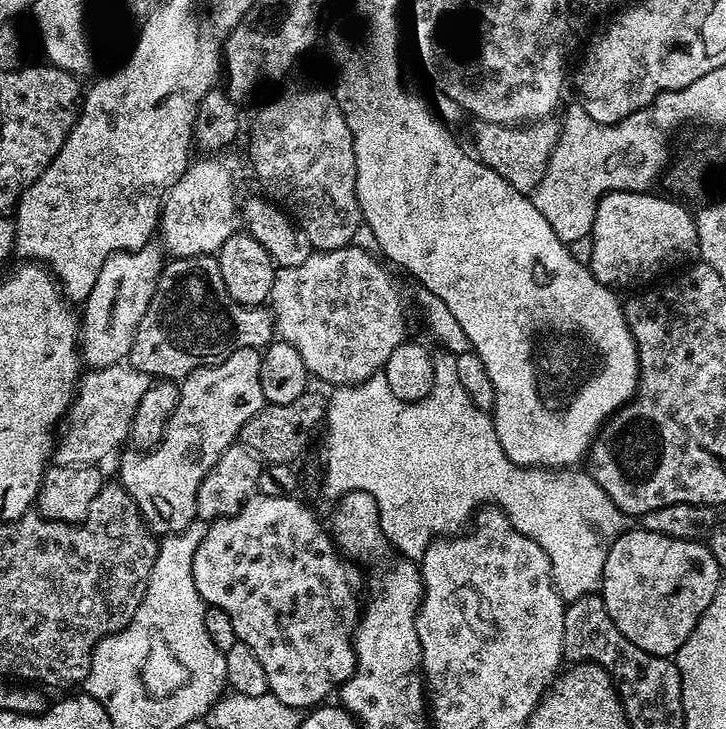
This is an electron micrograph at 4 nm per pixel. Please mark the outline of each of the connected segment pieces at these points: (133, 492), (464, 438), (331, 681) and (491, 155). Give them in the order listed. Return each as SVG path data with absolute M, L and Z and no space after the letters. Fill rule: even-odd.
M259 348L234 350L230 358L209 368L193 368L179 385L178 406L156 448L128 450L120 460L118 483L138 506L144 523L163 538L186 530L197 519L196 499L202 478L224 451L237 443L242 426L266 403L260 381Z
M440 350L434 356L434 386L426 398L418 402L402 402L402 398L394 398L390 394L390 386L386 382L383 374L371 376L361 384L346 384L335 389L333 396L327 397L328 415L326 417L326 432L328 428L328 457L324 460L324 492L331 498L339 498L347 492L365 492L378 502L380 511L380 525L384 530L384 536L387 537L389 544L393 545L395 551L401 556L407 556L409 560L421 561L424 558L424 552L432 545L434 538L451 538L457 534L463 533L469 527L470 521L475 517L477 511L485 506L501 508L503 512L512 520L515 526L526 538L538 542L542 550L552 563L552 580L556 583L558 594L566 602L571 602L591 596L601 591L604 583L604 567L606 566L606 554L608 548L614 546L614 542L624 531L626 531L626 517L622 510L618 510L616 503L598 486L587 471L576 472L580 470L545 470L543 468L523 468L521 464L510 462L506 456L506 450L498 442L498 434L493 417L487 412L483 412L474 402L470 402L470 394L462 390L462 382L458 382L458 370L456 369L457 355L445 350Z
M257 494L250 497L250 499L248 499L248 501L246 501L246 503L242 506L242 510L238 510L238 514L234 514L230 518L222 518L221 520L214 520L209 523L206 538L202 538L202 542L198 546L198 554L194 554L194 586L198 586L198 594L204 600L205 605L214 608L221 608L222 610L226 610L226 614L230 614L230 622L234 622L234 634L236 635L237 641L245 644L246 646L250 646L250 650L254 650L254 654L258 657L258 662L262 662L262 670L266 670L266 682L268 683L268 691L271 696L278 698L278 702L286 702L286 706L290 706L291 708L295 708L297 710L311 710L317 706L323 705L325 701L327 701L324 699L326 699L331 692L333 695L333 693L339 689L340 685L346 683L354 674L354 670L356 669L356 651L352 648L352 641L356 639L356 626L360 623L360 613L362 611L361 597L360 600L356 597L359 592L360 595L362 592L362 584L360 588L360 576L362 580L361 569L357 567L355 563L349 562L345 559L340 549L336 547L335 542L332 540L329 529L325 527L325 525L324 528L320 525L319 518L316 517L315 514L303 504L302 501L300 501L300 498L293 498L290 496L270 498L269 496Z
M551 119L529 122L523 126L491 124L485 120L473 123L472 140L476 143L475 155L484 167L506 178L506 182L510 182L514 190L531 194L542 182L556 145L558 128L552 123Z

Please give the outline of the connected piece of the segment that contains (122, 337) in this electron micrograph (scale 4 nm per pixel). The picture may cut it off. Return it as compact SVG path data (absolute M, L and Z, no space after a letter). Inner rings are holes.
M152 247L115 252L106 258L98 274L98 282L94 282L94 290L90 290L87 300L83 301L78 347L83 363L89 369L121 363L132 349L138 322L142 322L142 314L146 314L146 306L150 306L150 298L154 298L156 283L166 263L165 253L159 247Z

